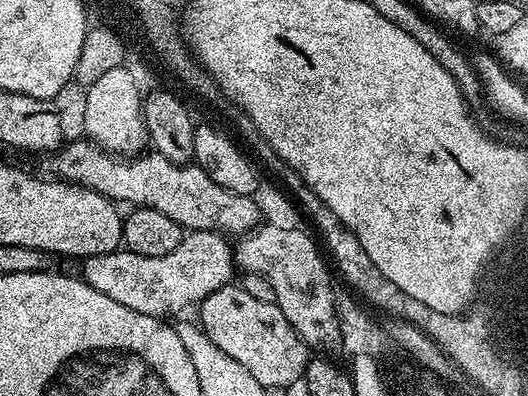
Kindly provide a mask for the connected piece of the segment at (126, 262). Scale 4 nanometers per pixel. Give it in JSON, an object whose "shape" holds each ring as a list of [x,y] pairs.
{"shape":[[[187,231],[180,246],[176,246],[172,254],[160,254],[160,258],[119,250],[87,256],[81,264],[80,279],[92,286],[92,290],[108,294],[112,302],[120,302],[120,306],[128,306],[128,310],[136,310],[136,314],[159,318],[171,318],[189,304],[200,304],[208,294],[231,283],[236,273],[234,249],[231,241],[221,232]]]}

